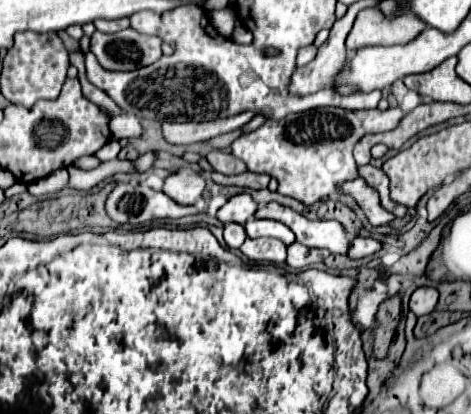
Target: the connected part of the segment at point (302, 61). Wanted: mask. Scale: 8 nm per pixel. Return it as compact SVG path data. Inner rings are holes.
M309 45L301 49L301 52L298 53L296 58L297 68L301 68L301 66L306 66L313 58L315 58L317 54L316 47L314 45Z

